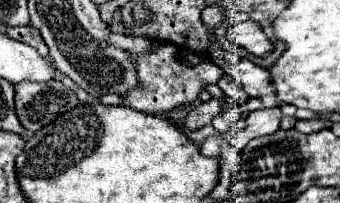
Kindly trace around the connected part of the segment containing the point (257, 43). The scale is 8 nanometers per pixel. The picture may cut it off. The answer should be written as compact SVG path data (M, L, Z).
M245 21L245 23L233 25L227 31L227 39L233 41L237 47L243 47L245 51L249 51L255 57L267 57L275 49L271 39L263 33L261 25L255 21Z

